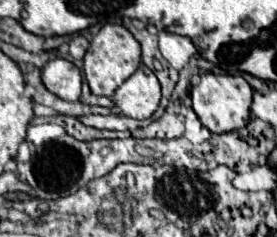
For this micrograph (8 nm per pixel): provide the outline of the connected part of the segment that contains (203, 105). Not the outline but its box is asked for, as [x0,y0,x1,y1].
[192,74,252,134]

